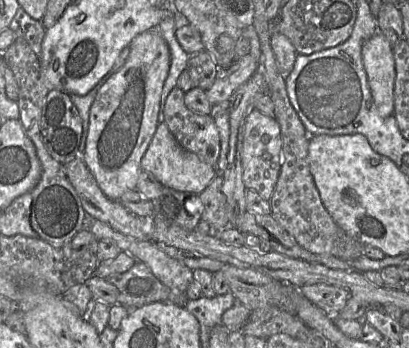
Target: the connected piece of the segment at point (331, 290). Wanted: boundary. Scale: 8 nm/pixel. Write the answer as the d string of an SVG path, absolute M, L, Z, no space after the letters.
M327 283L303 285L300 290L304 297L329 316L339 315L351 297L347 289Z

